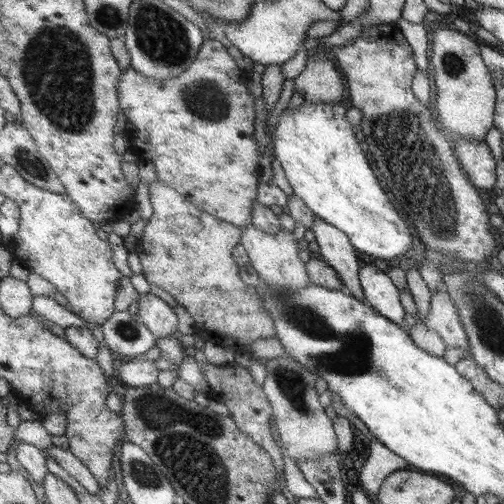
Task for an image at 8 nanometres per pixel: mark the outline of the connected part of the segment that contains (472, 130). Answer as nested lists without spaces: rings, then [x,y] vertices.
[[[438,29],[432,37],[430,64],[434,66],[437,94],[433,108],[444,130],[448,130],[454,139],[472,138],[480,142],[494,126],[498,91],[478,44],[470,37],[466,38],[464,33]]]

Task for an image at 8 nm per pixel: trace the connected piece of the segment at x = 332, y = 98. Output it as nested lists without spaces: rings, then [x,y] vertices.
[[[320,52],[309,56],[304,71],[294,79],[295,92],[299,92],[306,103],[338,103],[344,94],[344,82],[334,62]]]

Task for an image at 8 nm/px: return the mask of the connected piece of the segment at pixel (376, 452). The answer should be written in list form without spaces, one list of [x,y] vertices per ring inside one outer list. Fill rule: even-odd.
[[[376,439],[370,444],[370,456],[368,462],[364,464],[362,472],[360,472],[360,480],[362,480],[363,491],[366,494],[378,494],[384,480],[394,472],[403,470],[407,467],[400,456],[394,454]]]

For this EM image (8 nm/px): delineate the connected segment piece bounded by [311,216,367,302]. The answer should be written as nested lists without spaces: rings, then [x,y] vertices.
[[[314,216],[314,226],[311,230],[324,260],[346,284],[346,293],[367,302],[359,281],[358,256],[350,239],[340,229],[324,222],[318,216]]]

